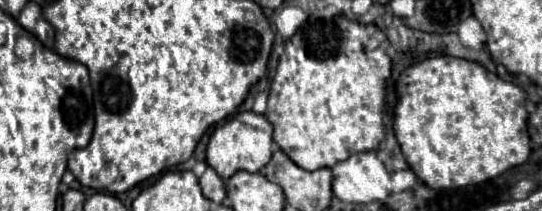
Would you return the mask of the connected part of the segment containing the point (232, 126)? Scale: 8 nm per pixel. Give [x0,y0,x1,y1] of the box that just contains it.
[206,112,272,180]

